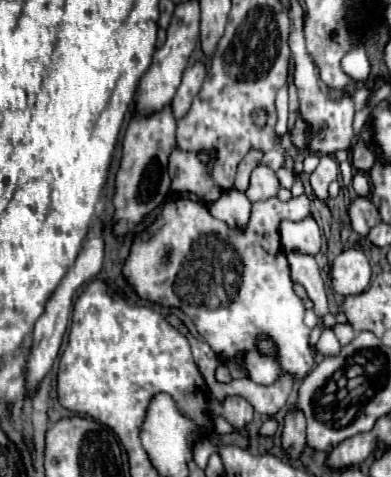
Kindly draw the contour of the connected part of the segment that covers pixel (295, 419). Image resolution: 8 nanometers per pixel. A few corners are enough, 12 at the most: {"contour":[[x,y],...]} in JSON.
{"contour":[[292,406],[284,416],[282,446],[298,458],[306,446],[304,412]]}

